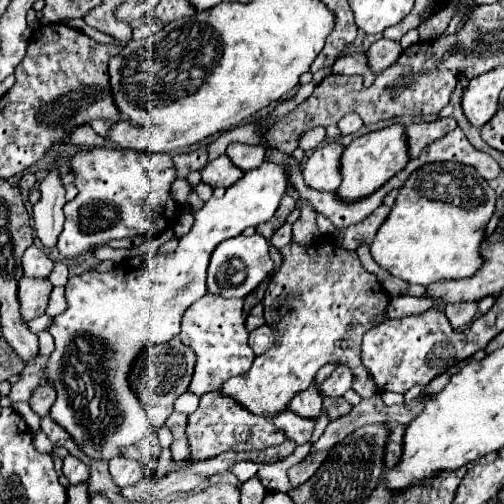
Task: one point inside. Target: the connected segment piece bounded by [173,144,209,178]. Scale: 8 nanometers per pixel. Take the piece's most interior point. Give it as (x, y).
(195, 160)

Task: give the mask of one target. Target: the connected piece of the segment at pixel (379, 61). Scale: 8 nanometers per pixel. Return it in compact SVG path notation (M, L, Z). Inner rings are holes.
M381 38L377 40L375 44L371 44L371 48L367 50L367 64L369 64L369 70L373 74L379 74L383 72L385 68L389 68L399 56L401 56L403 48L399 42L393 42L393 40L387 40L387 38Z

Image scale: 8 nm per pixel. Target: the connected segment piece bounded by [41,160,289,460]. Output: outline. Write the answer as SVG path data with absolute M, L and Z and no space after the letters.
M265 160L259 168L245 172L241 180L229 186L223 198L211 198L209 202L203 204L203 208L195 214L193 228L183 238L179 238L179 246L173 254L167 256L156 254L141 260L137 266L135 260L129 262L125 260L107 274L85 272L81 276L69 278L65 286L69 308L61 316L55 316L49 328L49 332L55 338L55 352L49 356L47 378L41 380L41 384L45 384L47 380L55 384L57 400L51 406L51 418L75 438L75 442L85 450L87 456L111 460L113 456L121 454L119 452L121 446L135 444L137 440L147 436L151 424L147 420L143 406L139 404L139 400L135 398L135 394L127 384L127 372L129 372L127 368L131 368L131 360L147 344L163 344L179 334L183 312L207 292L205 272L213 248L221 240L239 236L247 226L257 226L271 220L281 198L285 196L287 186L289 186L287 164Z

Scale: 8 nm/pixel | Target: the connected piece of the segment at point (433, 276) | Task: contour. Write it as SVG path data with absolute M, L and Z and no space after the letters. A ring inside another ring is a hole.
M457 162L425 164L423 168L415 170L399 190L391 214L371 242L371 256L389 274L409 284L427 286L435 284L435 280L459 280L473 276L483 264L483 258L479 256L479 246L485 236L485 228L495 212L496 200L495 190L487 184L487 180L483 180L483 176L479 176L475 168Z

